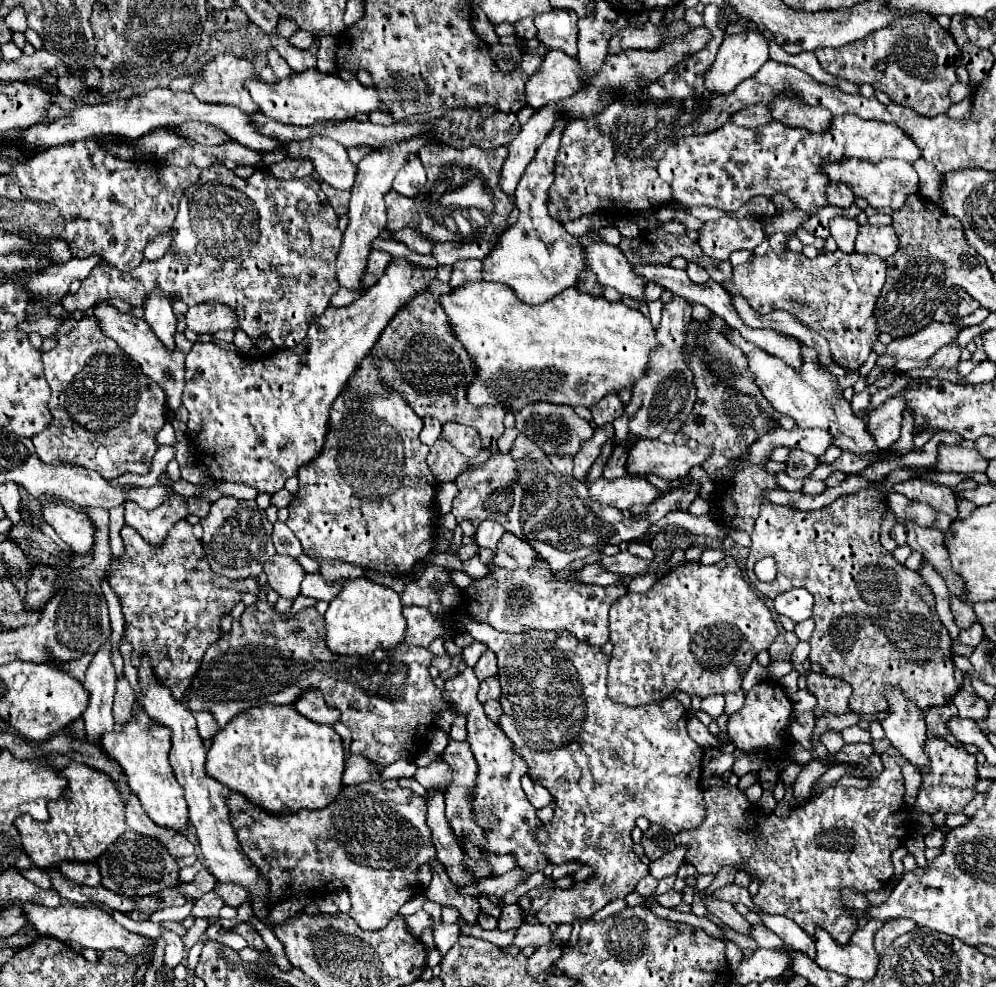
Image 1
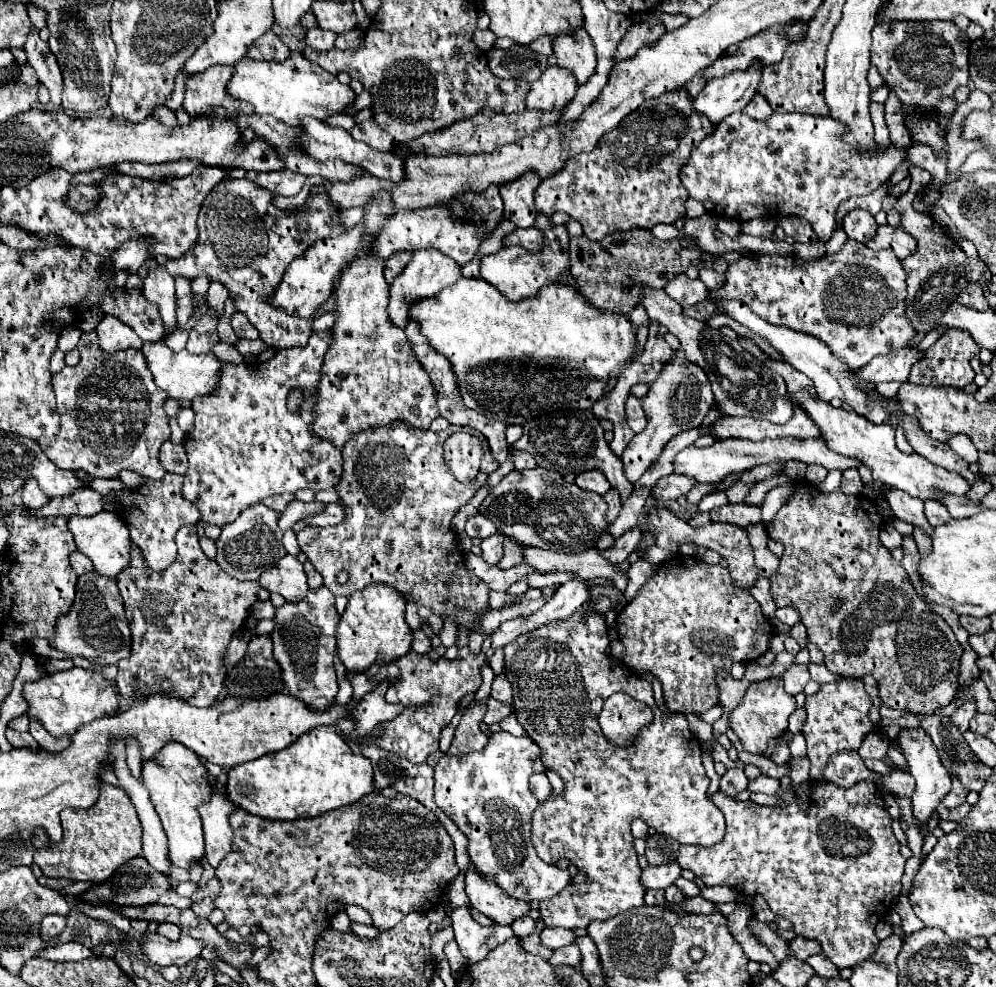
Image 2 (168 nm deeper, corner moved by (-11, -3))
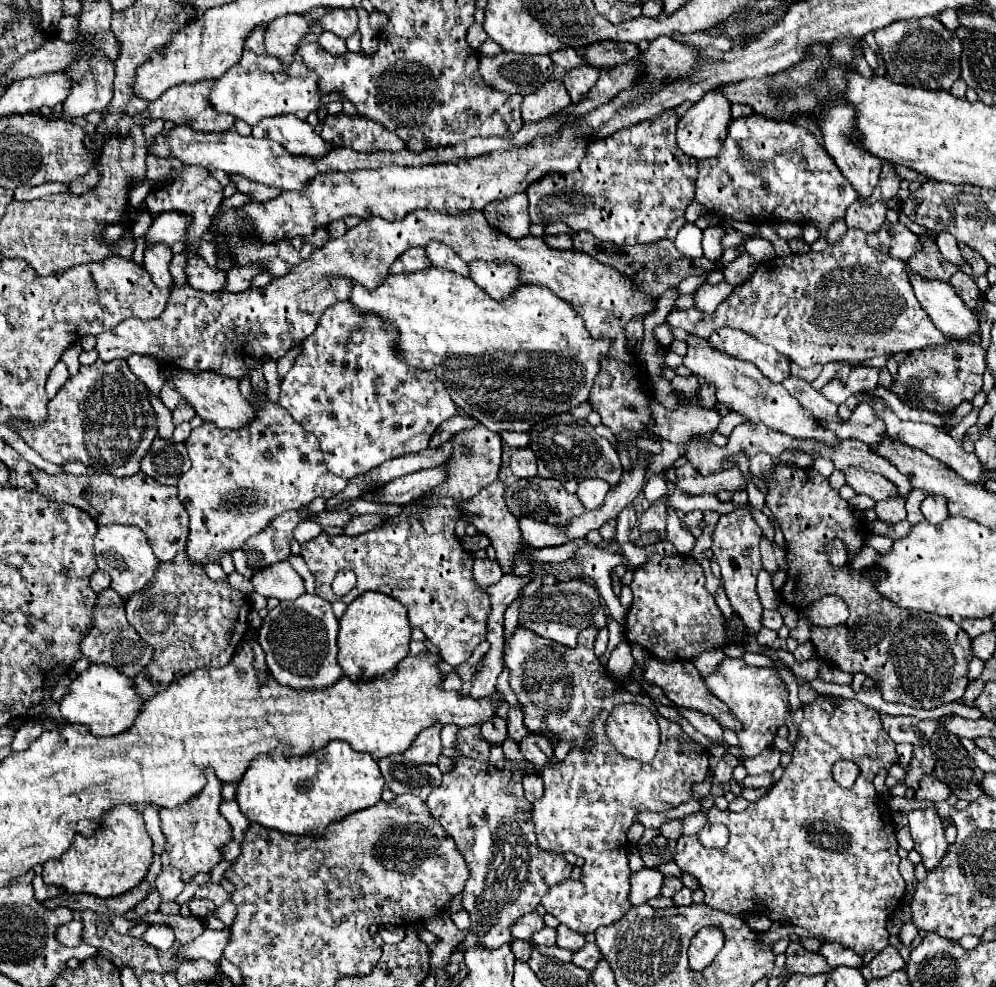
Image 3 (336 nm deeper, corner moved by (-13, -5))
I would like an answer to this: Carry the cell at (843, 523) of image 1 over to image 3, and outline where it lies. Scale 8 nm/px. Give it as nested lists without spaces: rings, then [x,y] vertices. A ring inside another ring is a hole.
[[[777,463],[777,469],[767,489],[769,489],[767,507],[777,517],[777,523],[787,541],[785,557],[787,557],[789,569],[787,569],[787,581],[779,591],[781,599],[789,603],[795,611],[807,613],[815,601],[819,601],[823,595],[833,593],[843,597],[851,609],[851,615],[843,625],[837,625],[837,627],[811,625],[811,643],[815,645],[817,655],[845,673],[859,673],[859,671],[865,673],[877,683],[877,687],[883,693],[883,699],[891,703],[903,703],[917,709],[935,709],[935,707],[961,699],[967,689],[967,663],[973,657],[969,635],[965,635],[965,631],[949,617],[929,615],[927,611],[905,611],[903,607],[897,607],[897,603],[889,603],[889,599],[885,599],[883,595],[877,595],[877,591],[873,591],[873,583],[869,583],[869,579],[861,575],[861,571],[865,569],[859,569],[859,571],[853,569],[853,559],[865,547],[869,529],[863,519],[853,515],[853,509],[849,507],[847,501],[839,497],[839,491],[831,489],[829,481],[823,479],[813,467],[795,469],[781,463]],[[833,539],[841,539],[847,545],[847,563],[843,567],[835,567],[829,561],[827,543]]]

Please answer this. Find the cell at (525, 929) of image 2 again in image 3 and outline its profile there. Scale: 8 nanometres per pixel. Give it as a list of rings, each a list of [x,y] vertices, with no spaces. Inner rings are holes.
[[[543,927],[541,931],[537,931],[537,935],[533,935],[531,941],[537,945],[555,945],[555,929]]]

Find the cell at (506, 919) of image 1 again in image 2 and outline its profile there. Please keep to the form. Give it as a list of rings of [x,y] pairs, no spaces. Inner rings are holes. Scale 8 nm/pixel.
[[[459,907],[451,913],[455,941],[459,945],[461,955],[467,959],[469,965],[479,963],[487,957],[489,951],[493,951],[497,945],[505,943],[509,937],[513,937],[513,929],[503,925],[483,927],[479,925],[471,913],[469,907]]]

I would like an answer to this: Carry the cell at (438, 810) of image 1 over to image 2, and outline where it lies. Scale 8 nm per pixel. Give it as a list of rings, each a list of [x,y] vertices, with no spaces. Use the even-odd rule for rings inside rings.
[[[473,865],[465,873],[465,891],[469,895],[471,907],[485,913],[497,925],[511,925],[513,921],[529,915],[531,909],[529,903],[515,901],[513,897],[507,897],[507,893],[503,893],[497,885],[491,885],[491,881],[483,881],[483,877],[475,873]]]

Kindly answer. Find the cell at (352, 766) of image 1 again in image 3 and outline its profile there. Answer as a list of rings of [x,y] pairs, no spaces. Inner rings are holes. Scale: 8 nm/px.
[[[389,755],[377,763],[387,787],[395,795],[413,793],[421,799],[427,799],[429,791],[433,791],[441,781],[441,771],[437,765],[413,765],[401,755]]]

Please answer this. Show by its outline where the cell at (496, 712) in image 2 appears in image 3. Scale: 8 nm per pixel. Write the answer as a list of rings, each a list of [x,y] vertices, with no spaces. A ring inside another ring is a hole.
[[[493,717],[481,725],[481,733],[489,743],[503,743],[503,739],[507,737],[507,721]]]

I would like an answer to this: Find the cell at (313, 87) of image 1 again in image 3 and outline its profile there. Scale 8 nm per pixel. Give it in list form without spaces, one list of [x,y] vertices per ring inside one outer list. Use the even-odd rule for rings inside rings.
[[[245,51],[241,61],[235,63],[213,87],[211,103],[219,113],[231,113],[237,119],[257,125],[265,117],[289,115],[293,113],[299,119],[307,119],[309,113],[321,107],[321,91],[317,87],[317,75],[301,63],[301,55],[289,67],[273,59],[271,55],[255,55],[253,51]]]

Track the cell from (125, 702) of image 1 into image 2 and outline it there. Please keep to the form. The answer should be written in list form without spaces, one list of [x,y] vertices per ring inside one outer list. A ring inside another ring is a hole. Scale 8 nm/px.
[[[133,737],[127,738],[126,756],[129,771],[133,773],[133,777],[135,777],[137,781],[141,781],[141,763],[143,763],[143,761],[141,759],[140,747],[137,740]]]

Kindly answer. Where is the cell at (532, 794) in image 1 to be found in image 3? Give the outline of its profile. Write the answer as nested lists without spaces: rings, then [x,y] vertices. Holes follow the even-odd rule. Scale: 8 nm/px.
[[[531,775],[523,779],[523,787],[525,787],[525,797],[535,803],[537,799],[541,799],[543,795],[543,779],[539,775]]]

